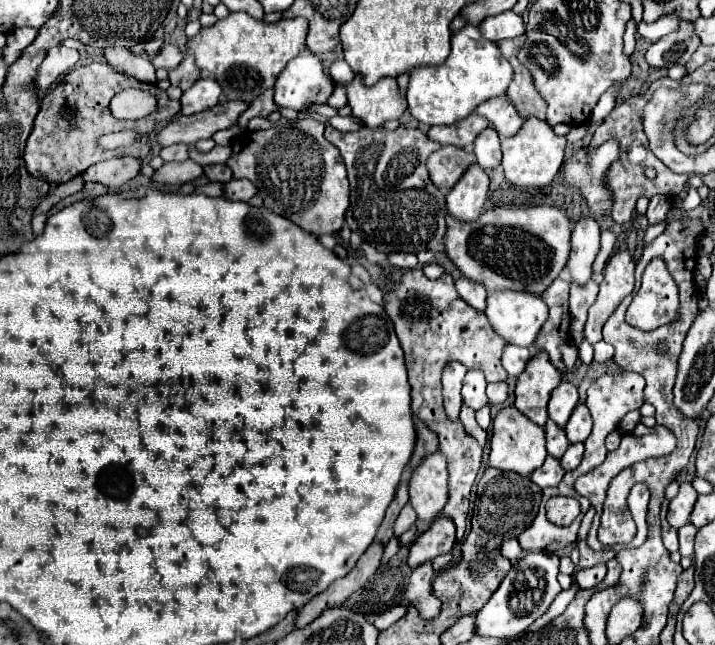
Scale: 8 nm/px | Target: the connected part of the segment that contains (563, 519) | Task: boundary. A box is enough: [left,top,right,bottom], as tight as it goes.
[547,497,579,525]

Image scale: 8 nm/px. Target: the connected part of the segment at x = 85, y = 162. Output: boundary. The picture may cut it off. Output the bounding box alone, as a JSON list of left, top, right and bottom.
[23,63,179,183]

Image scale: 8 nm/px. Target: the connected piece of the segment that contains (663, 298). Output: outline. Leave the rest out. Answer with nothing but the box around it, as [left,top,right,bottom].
[627,259,679,331]

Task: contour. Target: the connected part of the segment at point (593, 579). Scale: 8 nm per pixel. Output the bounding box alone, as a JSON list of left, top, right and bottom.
[577,565,607,589]

